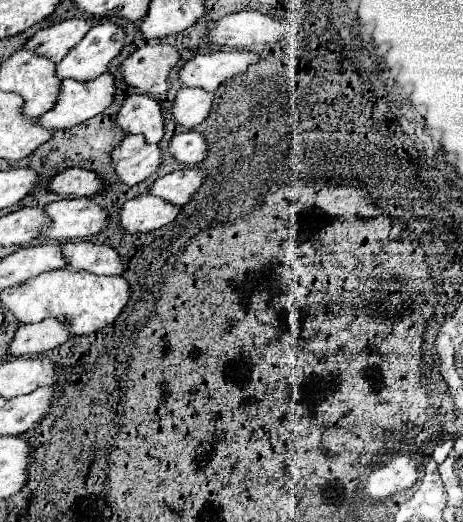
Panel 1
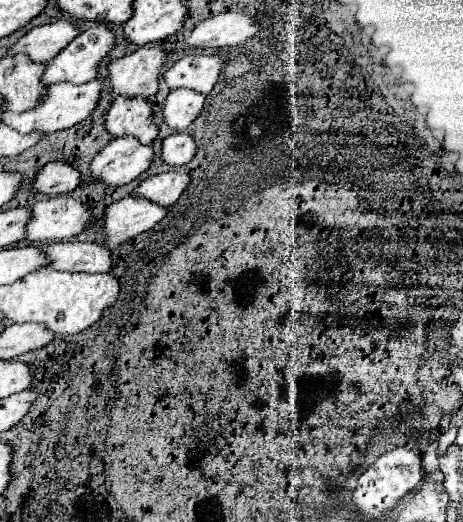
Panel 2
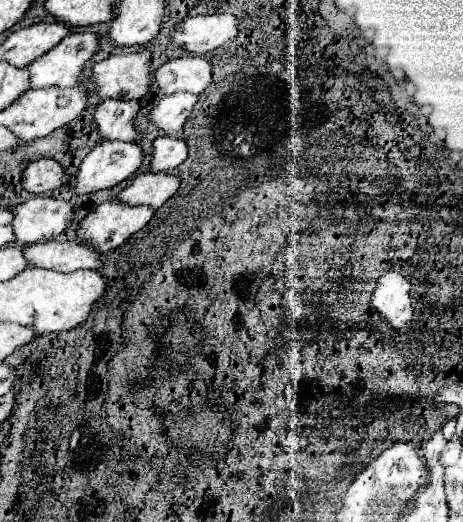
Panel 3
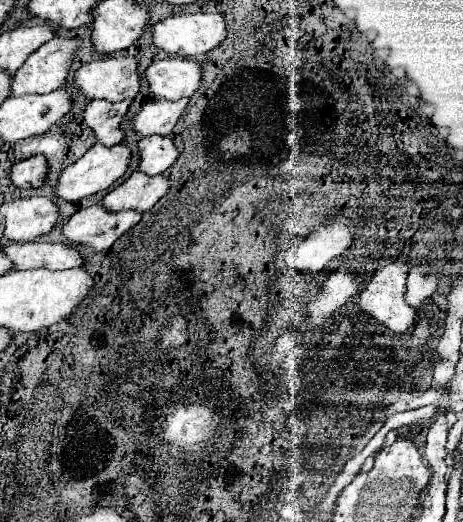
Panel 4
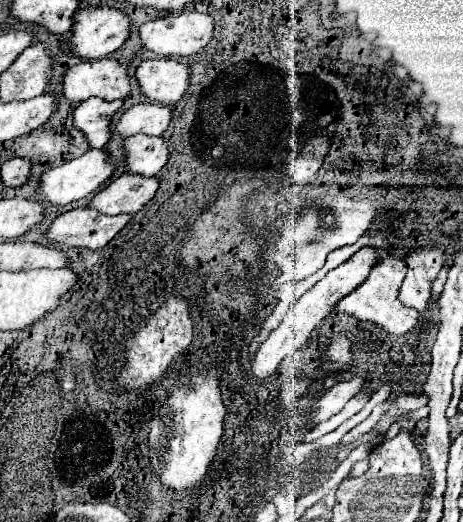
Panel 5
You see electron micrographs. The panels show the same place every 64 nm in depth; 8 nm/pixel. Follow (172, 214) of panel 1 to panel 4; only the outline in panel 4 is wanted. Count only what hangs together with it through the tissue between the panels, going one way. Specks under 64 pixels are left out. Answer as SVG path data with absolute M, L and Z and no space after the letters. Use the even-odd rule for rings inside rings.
M102 204L80 208L66 224L64 236L70 244L88 246L94 250L108 250L122 234L142 220L140 210L108 212Z

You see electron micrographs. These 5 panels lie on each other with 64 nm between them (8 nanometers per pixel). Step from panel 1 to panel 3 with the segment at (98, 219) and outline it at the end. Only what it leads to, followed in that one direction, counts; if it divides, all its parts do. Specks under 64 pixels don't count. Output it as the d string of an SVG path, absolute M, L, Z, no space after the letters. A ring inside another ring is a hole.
M36 196L16 206L14 234L16 244L32 246L36 242L54 240L66 232L74 220L74 206L68 200Z

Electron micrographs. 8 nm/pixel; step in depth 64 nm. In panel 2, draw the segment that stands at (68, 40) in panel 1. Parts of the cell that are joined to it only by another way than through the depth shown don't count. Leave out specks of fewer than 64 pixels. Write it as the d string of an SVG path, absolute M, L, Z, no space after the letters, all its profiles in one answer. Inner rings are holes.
M58 20L54 24L46 24L30 30L24 38L20 38L10 48L10 54L22 52L30 56L30 60L48 62L54 60L60 54L60 50L66 48L68 42L72 42L78 34L80 34L78 26L74 26L68 20Z

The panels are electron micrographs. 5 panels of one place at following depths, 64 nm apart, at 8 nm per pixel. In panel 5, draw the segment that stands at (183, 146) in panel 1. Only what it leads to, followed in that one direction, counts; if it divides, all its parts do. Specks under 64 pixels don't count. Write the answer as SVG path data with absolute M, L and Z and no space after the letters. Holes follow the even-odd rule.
M136 134L136 136L126 138L124 146L128 152L128 172L130 174L156 176L170 158L170 150L164 138Z

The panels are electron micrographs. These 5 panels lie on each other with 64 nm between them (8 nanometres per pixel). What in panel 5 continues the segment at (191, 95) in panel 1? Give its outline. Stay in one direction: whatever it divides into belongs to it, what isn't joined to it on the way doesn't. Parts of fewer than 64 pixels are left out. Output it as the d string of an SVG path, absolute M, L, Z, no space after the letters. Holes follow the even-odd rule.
M150 102L136 104L118 118L116 130L122 136L134 136L134 134L160 136L168 128L172 114L174 114L174 106L150 104Z

